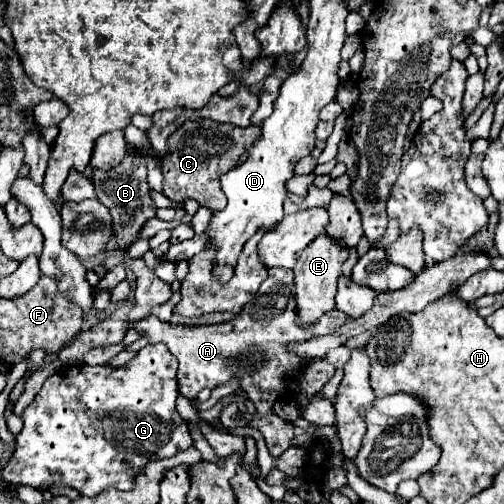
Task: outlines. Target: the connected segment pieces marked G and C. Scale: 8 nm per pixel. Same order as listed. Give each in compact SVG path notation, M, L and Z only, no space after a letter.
M158 343L158 345L146 345L144 349L140 349L136 353L136 357L132 361L128 361L122 367L110 367L110 365L76 365L76 367L60 367L52 377L46 379L42 391L34 397L34 401L26 407L26 411L22 413L24 419L24 427L16 437L16 449L14 455L8 459L6 467L2 469L2 481L8 485L28 485L40 491L46 491L52 483L68 483L72 489L76 489L80 495L84 497L94 497L96 493L100 493L104 487L114 485L118 489L132 489L134 487L134 475L152 459L166 459L172 457L174 453L188 449L192 445L190 433L188 433L188 425L186 421L180 417L180 413L176 411L176 397L178 397L178 383L176 383L176 369L178 369L178 361L174 359L174 355L170 355L170 351L166 349L166 345Z
M188 121L168 139L170 153L162 159L162 193L170 201L186 201L196 199L200 205L210 207L212 211L222 211L226 207L226 197L220 189L220 177L242 163L248 155L248 149L260 135L260 127L232 127L220 125L212 121Z

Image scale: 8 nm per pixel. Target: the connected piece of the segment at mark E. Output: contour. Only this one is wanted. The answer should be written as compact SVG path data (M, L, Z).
M320 235L318 239L314 239L298 255L298 263L294 267L294 285L296 285L294 297L298 303L298 323L302 323L302 327L316 323L320 319L320 315L334 309L336 283L338 283L338 277L342 275L340 267L346 259L348 259L348 247L336 243L328 235Z

